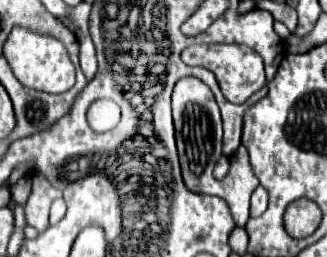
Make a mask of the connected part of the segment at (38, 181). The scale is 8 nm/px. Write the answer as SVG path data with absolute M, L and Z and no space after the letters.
M33 174L33 194L25 204L27 224L33 226L37 232L45 232L49 226L49 206L51 202L61 196L61 190L47 182L45 174Z

